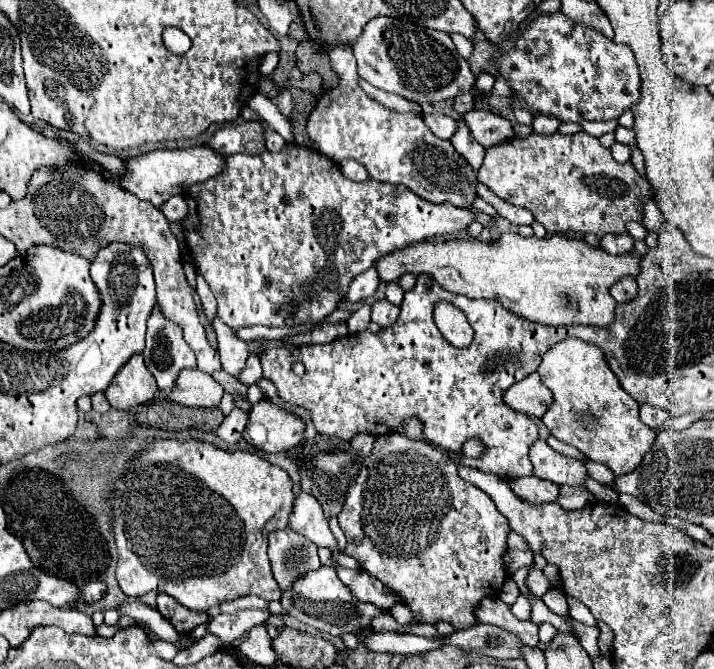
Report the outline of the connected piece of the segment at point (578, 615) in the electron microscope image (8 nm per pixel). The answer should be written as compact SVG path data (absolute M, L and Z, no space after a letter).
M567 594L567 604L569 604L569 614L571 614L575 620L579 620L579 622L583 622L583 624L587 624L587 626L595 626L595 624L597 624L597 620L595 620L593 614L589 612L589 608L587 608L585 604L581 604L577 598L573 598L573 596Z

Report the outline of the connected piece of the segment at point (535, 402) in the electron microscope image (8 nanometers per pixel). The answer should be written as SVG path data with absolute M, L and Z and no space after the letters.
M533 372L527 378L523 378L521 382L513 384L505 392L503 398L513 410L519 410L531 418L541 418L547 412L547 408L551 406L553 396L547 390L547 386L541 384L539 374Z

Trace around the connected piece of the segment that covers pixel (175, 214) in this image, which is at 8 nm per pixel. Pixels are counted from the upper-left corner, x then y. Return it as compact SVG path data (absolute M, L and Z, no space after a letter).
M171 196L163 206L161 212L165 214L165 218L169 222L179 222L187 216L187 202L183 200L183 196Z

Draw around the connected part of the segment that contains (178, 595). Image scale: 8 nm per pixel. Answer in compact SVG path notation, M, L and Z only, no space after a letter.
M153 438L147 442L147 448L139 454L135 454L129 460L129 466L125 470L125 474L117 480L111 480L107 484L109 490L113 490L111 496L111 532L115 536L115 546L119 552L119 562L117 562L117 580L121 590L127 596L143 596L151 590L155 592L165 592L169 596L173 596L179 604L183 604L189 610L197 610L197 612L207 612L213 606L219 606L221 602L227 600L235 600L239 596L245 594L253 594L265 600L279 600L281 598L281 588L275 584L273 572L271 572L271 564L267 558L267 534L273 530L283 530L287 528L287 520L291 514L291 506L293 506L293 484L291 478L285 470L281 470L279 466L269 464L267 460L259 458L255 452L245 452L245 450L221 450L213 444L207 444L199 438L187 438L187 440L163 440L163 438Z

